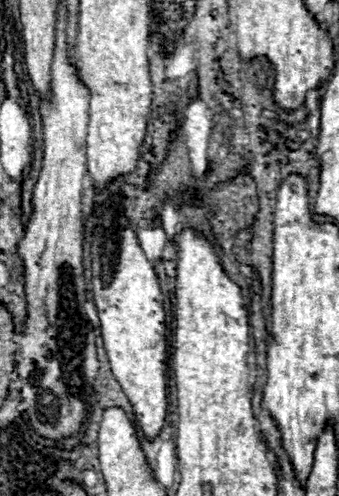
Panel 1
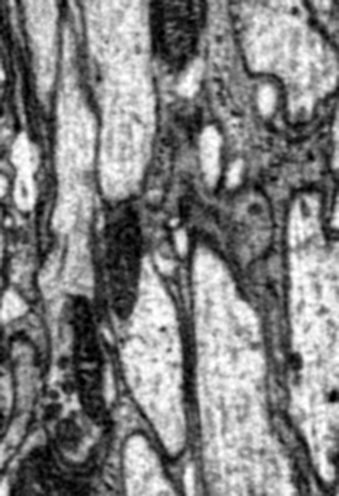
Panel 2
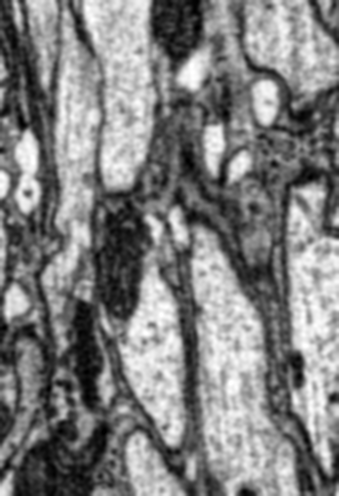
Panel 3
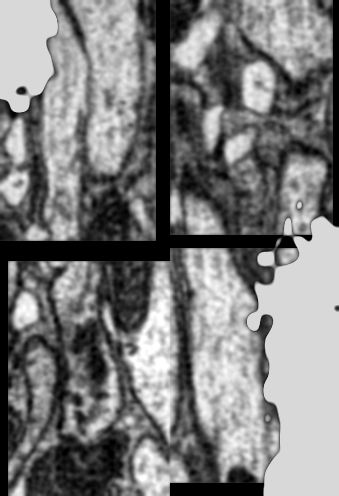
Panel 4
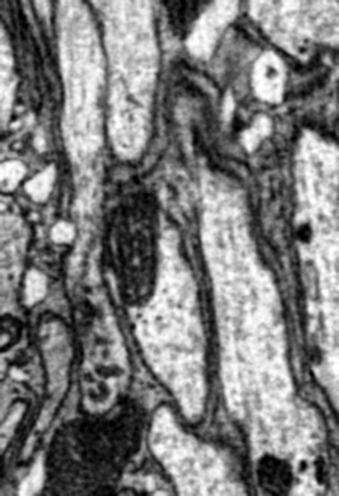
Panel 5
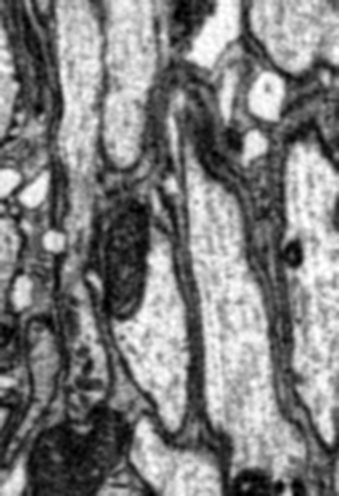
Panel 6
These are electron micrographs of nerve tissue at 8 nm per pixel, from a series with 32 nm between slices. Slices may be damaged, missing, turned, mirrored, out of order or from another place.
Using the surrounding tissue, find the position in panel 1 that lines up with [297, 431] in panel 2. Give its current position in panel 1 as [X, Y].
[276, 409]

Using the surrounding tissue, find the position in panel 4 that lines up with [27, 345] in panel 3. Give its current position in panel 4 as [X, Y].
[34, 357]

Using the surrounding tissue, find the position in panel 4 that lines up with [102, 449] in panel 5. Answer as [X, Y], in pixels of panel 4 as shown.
[87, 473]

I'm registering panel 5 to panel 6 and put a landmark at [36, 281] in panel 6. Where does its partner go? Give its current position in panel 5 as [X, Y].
[49, 272]

